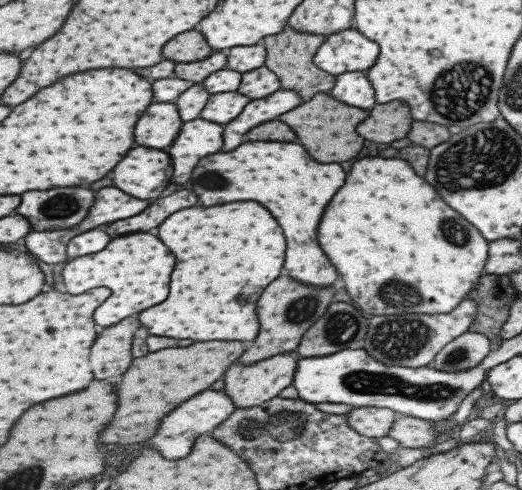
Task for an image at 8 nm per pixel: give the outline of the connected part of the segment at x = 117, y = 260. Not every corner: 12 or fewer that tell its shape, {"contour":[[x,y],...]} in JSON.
{"contour":[[152,234],[118,236],[62,270],[68,294],[104,286],[112,326],[168,294],[174,256]]}

